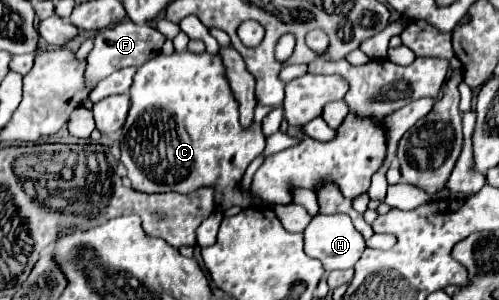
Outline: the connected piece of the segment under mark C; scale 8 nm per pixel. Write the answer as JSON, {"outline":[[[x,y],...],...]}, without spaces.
{"outline":[[[174,52],[170,56],[158,54],[146,64],[142,64],[134,76],[130,86],[130,110],[126,122],[120,130],[120,162],[128,170],[130,186],[138,192],[180,192],[190,194],[206,184],[214,184],[218,188],[218,206],[220,210],[228,210],[230,206],[260,206],[250,192],[242,192],[238,196],[238,180],[242,180],[248,164],[264,150],[266,138],[258,124],[250,128],[240,128],[238,122],[238,102],[230,92],[228,82],[224,80],[222,60],[208,52]]]}

